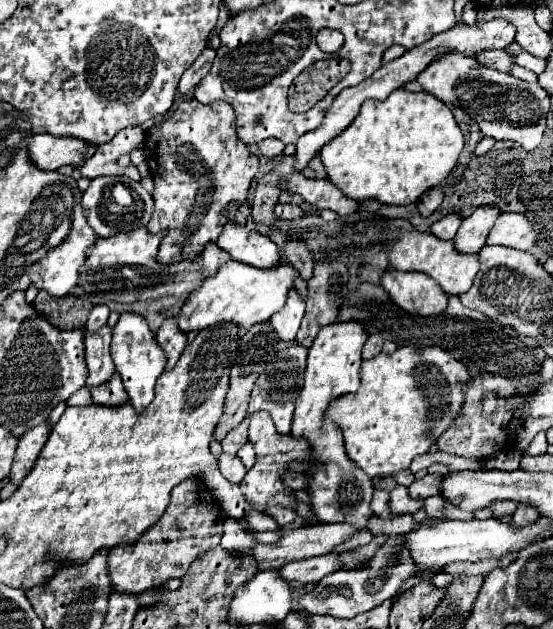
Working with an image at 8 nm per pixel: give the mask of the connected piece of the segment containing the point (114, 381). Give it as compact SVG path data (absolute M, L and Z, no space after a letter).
M114 373L104 385L96 385L90 391L92 391L94 403L98 403L98 405L122 405L128 399L118 373Z

